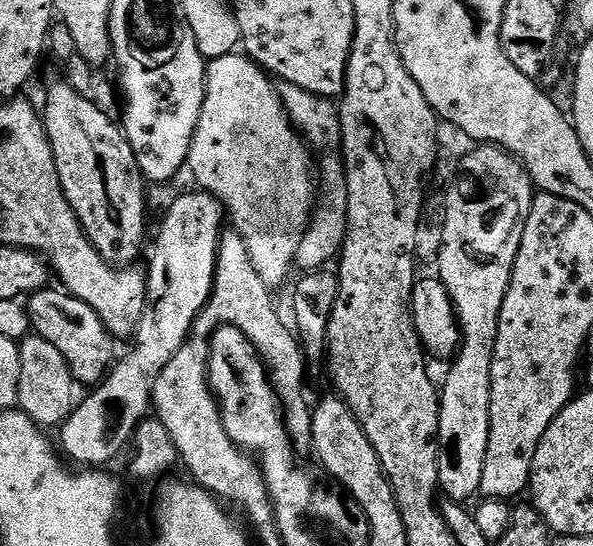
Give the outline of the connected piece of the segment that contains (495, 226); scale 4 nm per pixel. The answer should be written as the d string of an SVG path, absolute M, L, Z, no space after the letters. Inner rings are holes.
M492 144L474 146L474 149L458 164L458 177L450 184L446 192L446 217L442 220L442 245L438 248L437 279L442 281L448 290L450 300L454 303L454 314L458 317L458 331L460 343L456 355L453 357L454 365L446 376L446 381L441 381L440 395L438 398L438 486L441 495L450 502L467 502L480 493L480 477L484 475L484 454L488 454L488 434L490 433L490 403L492 402L492 354L496 350L496 330L500 328L500 310L504 306L504 298L508 294L508 286L512 278L512 270L516 266L516 254L520 250L520 238L524 238L524 222L528 222L528 214L532 210L532 202L536 195L534 183L526 173L526 167L515 156L495 148Z

